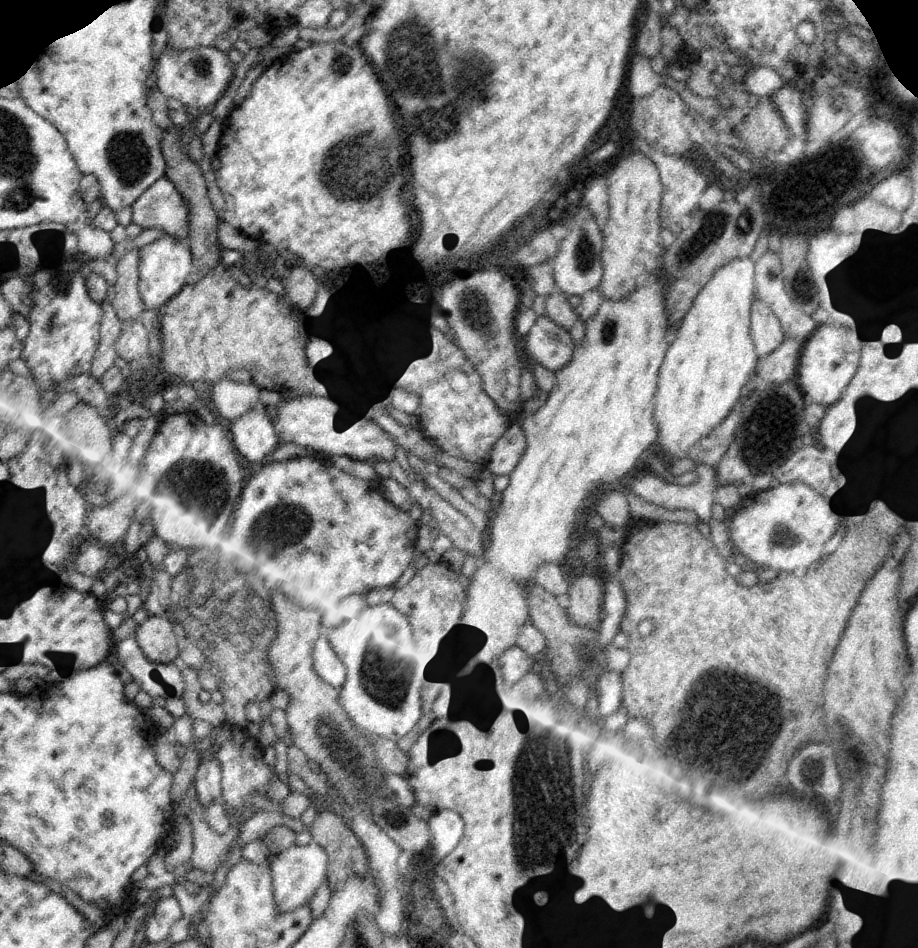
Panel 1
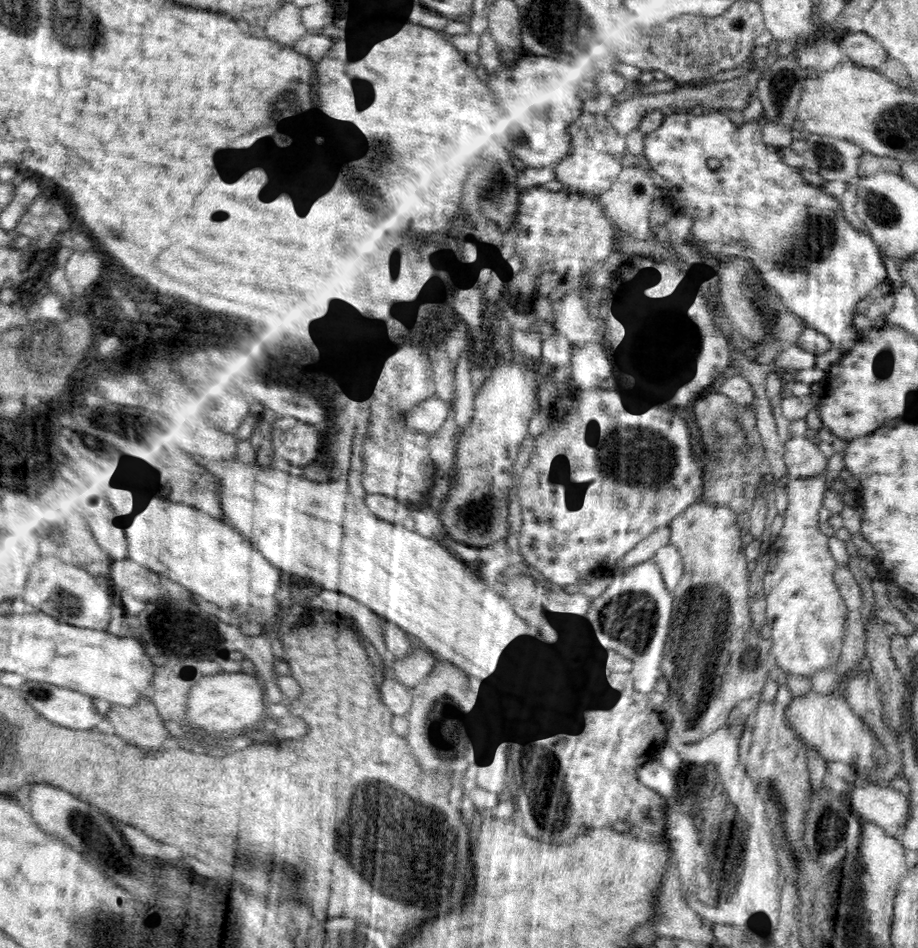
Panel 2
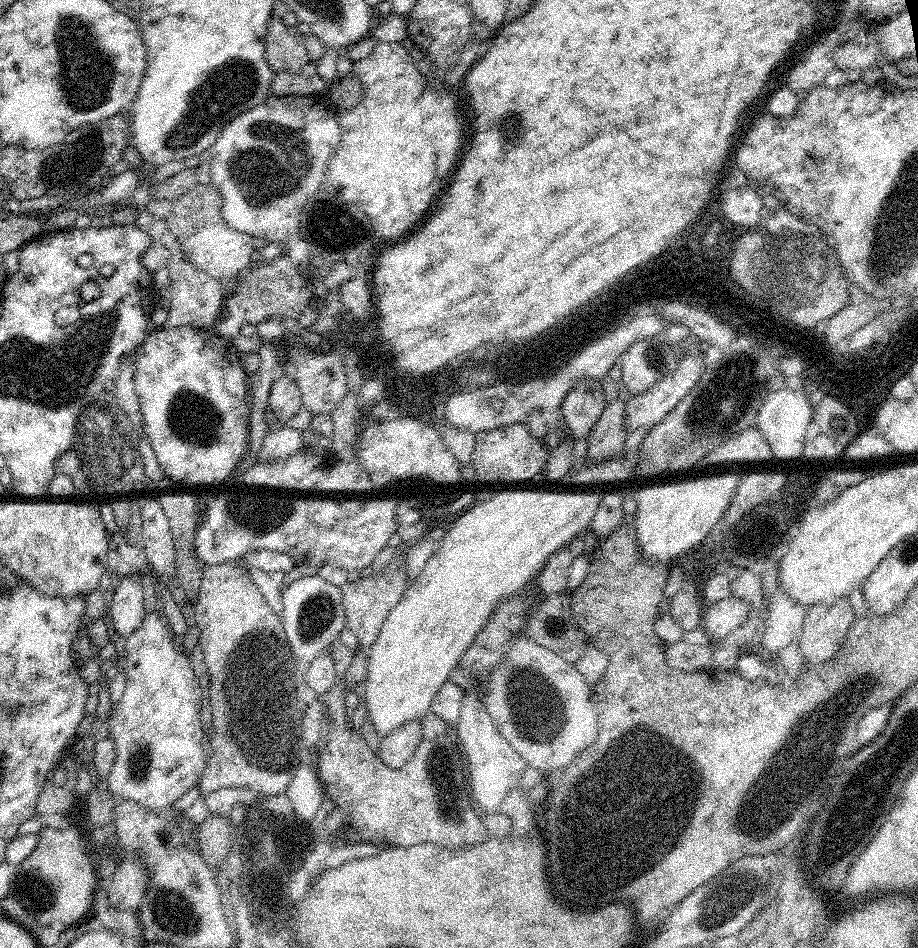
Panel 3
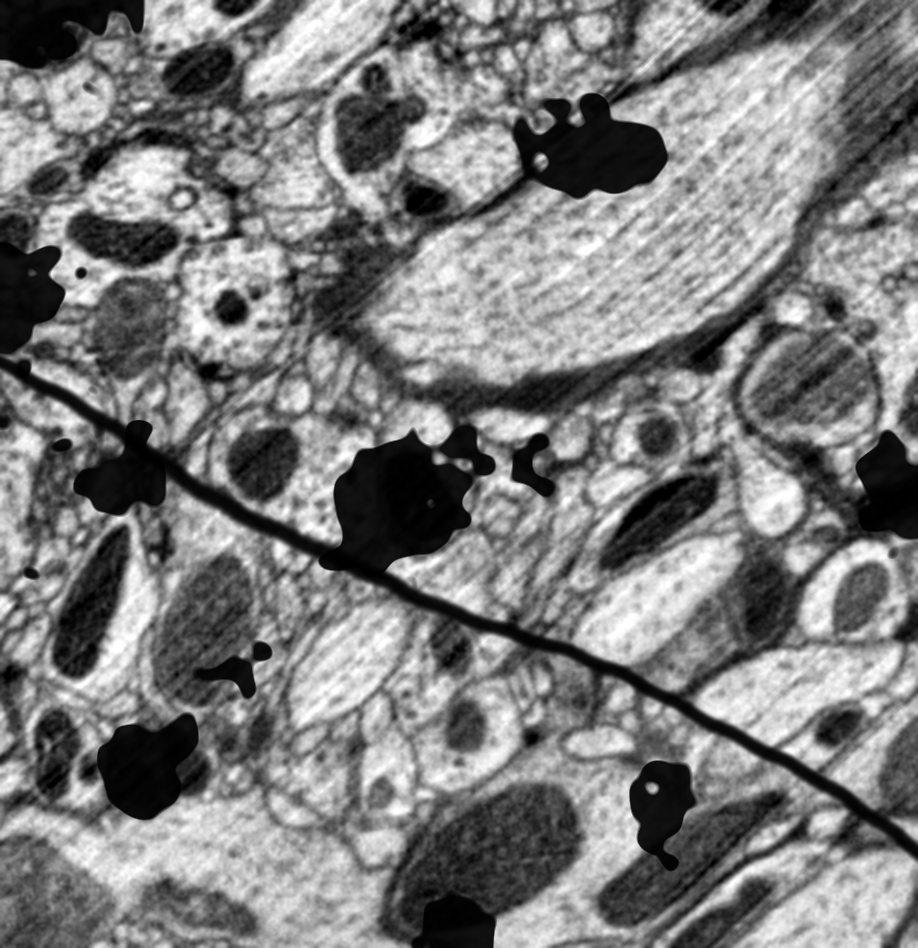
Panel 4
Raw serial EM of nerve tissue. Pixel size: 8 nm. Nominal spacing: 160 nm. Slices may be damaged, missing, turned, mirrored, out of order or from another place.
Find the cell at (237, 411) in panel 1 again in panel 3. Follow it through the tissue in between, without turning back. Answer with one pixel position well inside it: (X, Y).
(285, 401)

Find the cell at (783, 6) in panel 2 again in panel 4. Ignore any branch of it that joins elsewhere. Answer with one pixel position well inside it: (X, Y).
(80, 100)

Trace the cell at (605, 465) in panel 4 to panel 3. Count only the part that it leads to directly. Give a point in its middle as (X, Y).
(649, 409)

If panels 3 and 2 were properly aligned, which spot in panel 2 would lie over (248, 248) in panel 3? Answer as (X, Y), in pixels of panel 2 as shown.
(574, 190)

